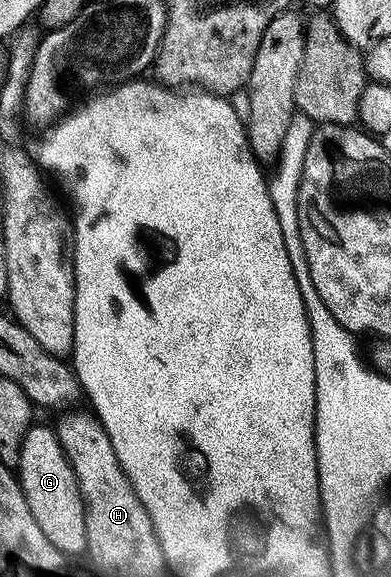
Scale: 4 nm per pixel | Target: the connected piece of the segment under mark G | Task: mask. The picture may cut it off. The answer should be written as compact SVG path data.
M35 424L25 436L21 444L17 477L29 509L38 527L45 532L46 539L64 556L82 555L87 548L83 493L79 491L79 482L75 479L69 460L63 455L59 437L50 425Z

